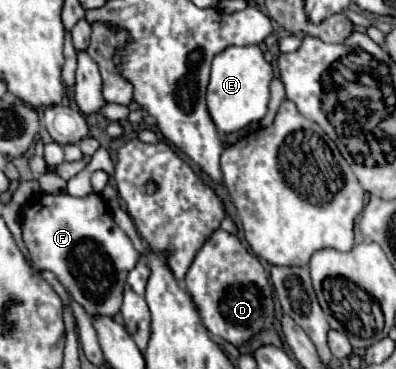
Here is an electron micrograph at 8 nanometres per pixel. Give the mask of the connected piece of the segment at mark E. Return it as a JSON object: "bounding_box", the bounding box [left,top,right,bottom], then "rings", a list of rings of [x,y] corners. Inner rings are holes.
{"bounding_box":[207,45,273,135],"rings":[[[257,45],[227,47],[213,59],[211,81],[207,87],[207,109],[219,131],[225,135],[243,129],[249,123],[261,121],[269,103],[269,79],[273,77],[271,65],[263,59]]]}

